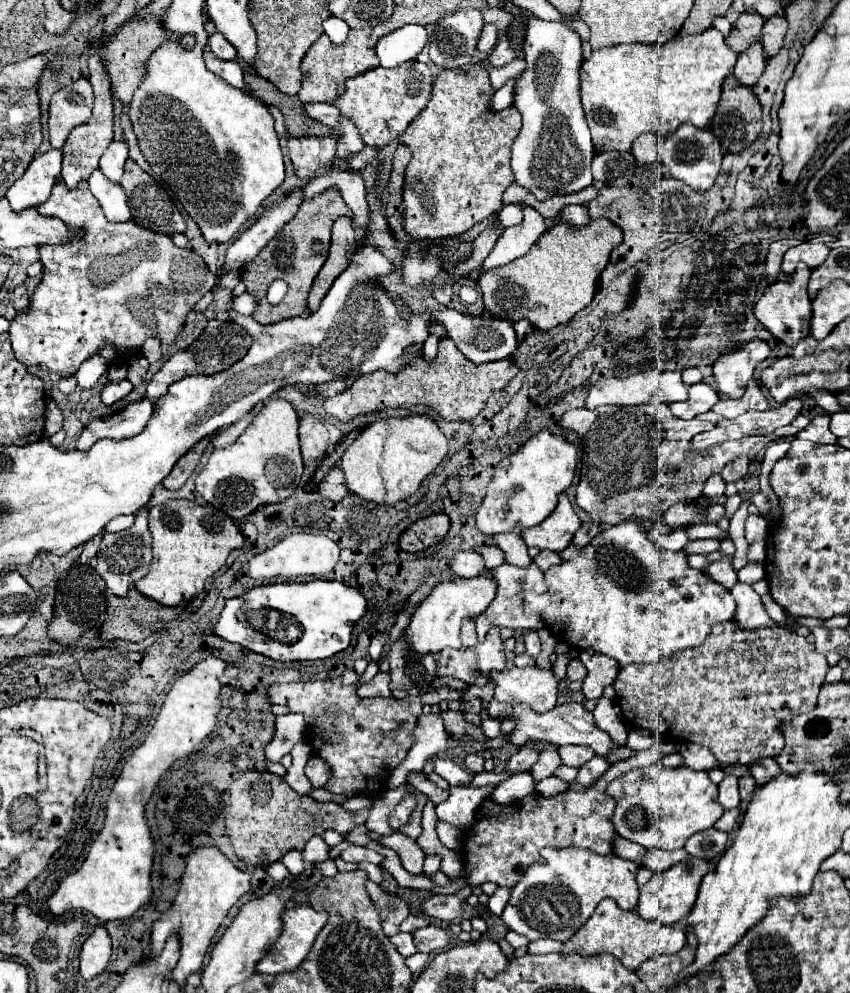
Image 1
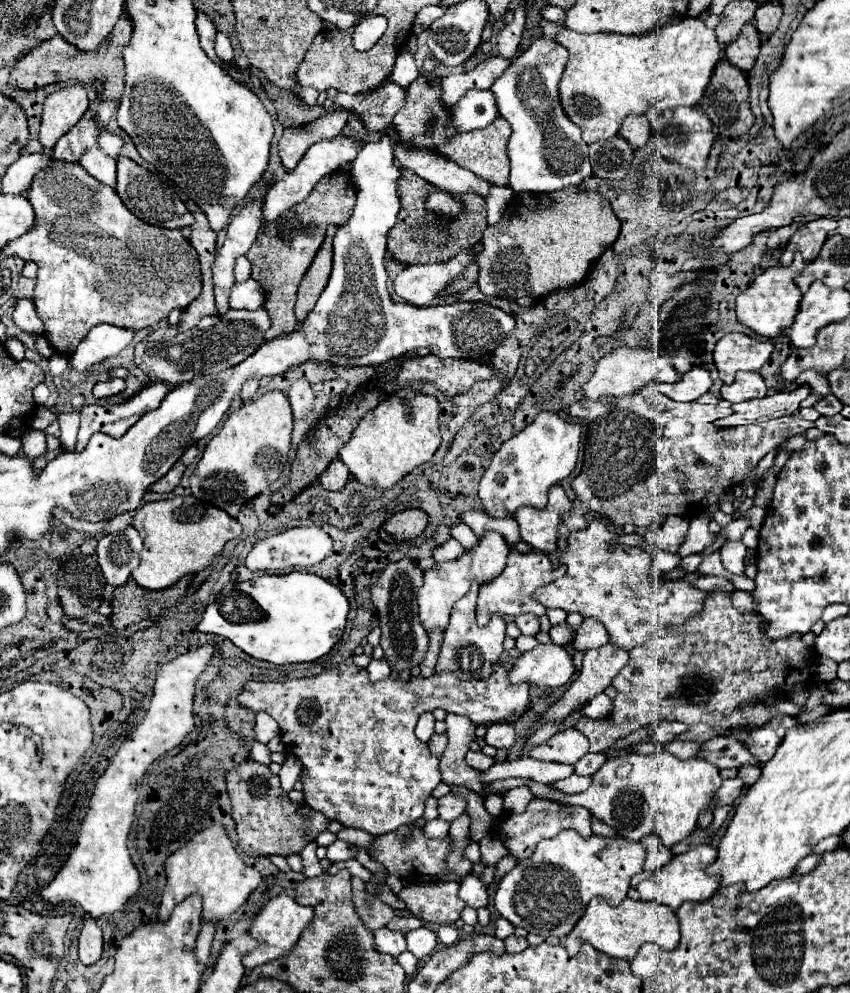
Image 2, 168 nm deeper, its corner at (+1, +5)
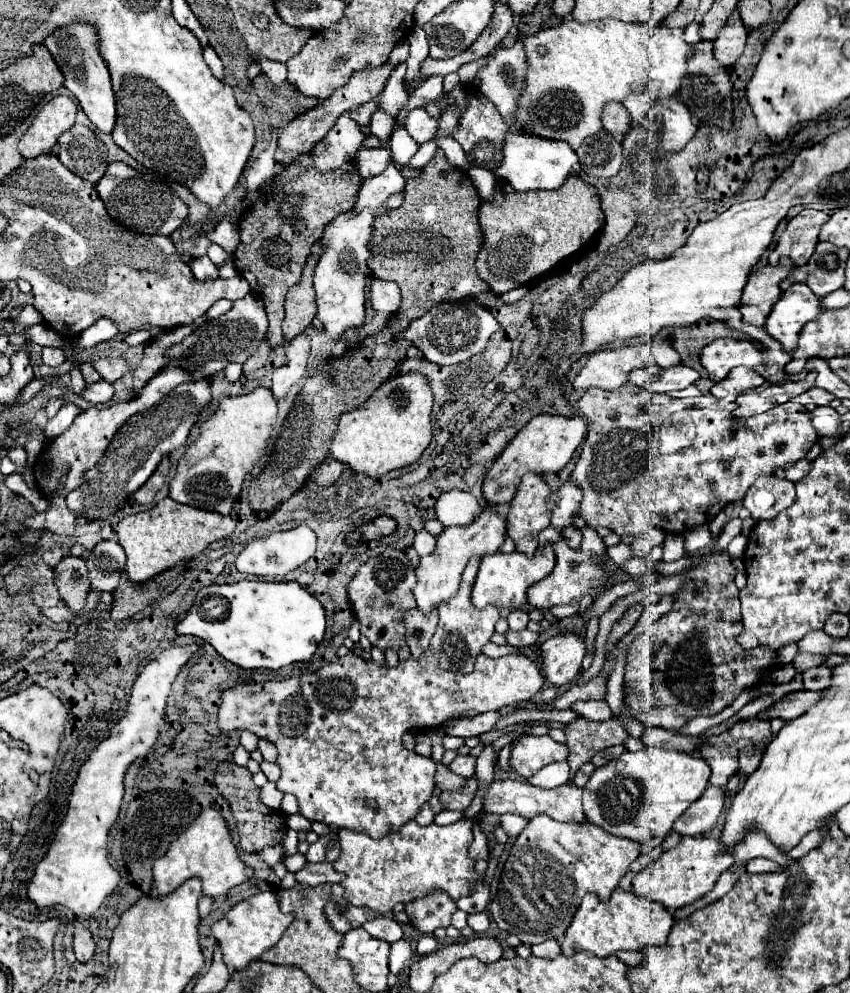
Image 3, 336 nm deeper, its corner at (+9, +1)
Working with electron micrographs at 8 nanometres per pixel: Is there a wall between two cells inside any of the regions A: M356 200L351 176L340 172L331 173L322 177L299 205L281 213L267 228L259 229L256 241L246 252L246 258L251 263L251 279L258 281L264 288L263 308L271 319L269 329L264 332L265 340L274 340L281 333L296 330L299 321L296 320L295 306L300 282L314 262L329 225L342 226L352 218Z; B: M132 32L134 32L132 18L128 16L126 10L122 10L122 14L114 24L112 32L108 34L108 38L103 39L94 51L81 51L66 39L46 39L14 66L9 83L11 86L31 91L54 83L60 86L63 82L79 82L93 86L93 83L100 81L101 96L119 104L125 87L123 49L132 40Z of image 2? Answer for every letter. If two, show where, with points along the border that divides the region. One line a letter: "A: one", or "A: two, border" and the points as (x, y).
A: one
B: one

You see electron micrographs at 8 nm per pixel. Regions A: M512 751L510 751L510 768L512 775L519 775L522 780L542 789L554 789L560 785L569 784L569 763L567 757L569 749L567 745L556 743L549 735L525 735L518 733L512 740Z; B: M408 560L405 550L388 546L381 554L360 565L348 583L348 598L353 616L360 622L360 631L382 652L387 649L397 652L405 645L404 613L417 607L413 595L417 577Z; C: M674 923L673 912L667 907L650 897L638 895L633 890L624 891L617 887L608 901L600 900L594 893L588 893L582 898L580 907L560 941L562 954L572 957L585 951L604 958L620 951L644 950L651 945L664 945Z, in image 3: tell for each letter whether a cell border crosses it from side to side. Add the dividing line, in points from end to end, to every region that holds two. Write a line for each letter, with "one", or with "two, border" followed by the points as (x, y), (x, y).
A: two, border (566, 760), (562, 759), (546, 764), (526, 781)
B: one
C: one

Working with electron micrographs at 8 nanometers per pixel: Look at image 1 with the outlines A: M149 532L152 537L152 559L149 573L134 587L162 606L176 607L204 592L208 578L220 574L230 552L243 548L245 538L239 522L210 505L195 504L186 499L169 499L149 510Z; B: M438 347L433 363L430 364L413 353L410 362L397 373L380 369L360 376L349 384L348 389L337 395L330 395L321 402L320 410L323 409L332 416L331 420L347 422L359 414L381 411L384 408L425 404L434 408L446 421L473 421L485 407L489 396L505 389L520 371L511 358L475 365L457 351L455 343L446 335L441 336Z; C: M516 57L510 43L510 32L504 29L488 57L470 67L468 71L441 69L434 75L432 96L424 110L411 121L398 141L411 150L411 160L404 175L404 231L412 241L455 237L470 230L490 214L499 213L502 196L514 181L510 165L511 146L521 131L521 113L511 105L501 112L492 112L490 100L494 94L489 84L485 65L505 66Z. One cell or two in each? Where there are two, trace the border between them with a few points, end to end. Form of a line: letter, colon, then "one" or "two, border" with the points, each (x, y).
A: one
B: one
C: one

